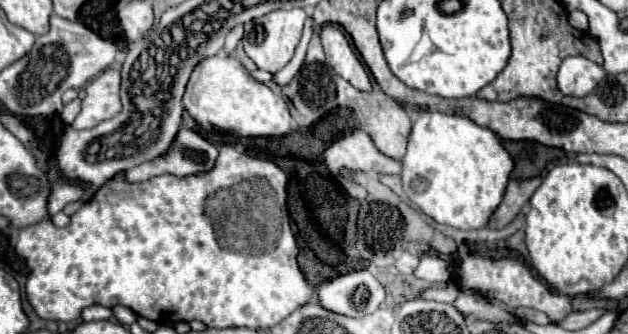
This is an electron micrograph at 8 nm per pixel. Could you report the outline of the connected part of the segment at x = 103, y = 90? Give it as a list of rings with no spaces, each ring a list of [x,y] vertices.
[[[108,68],[86,86],[86,98],[82,100],[82,110],[72,122],[72,128],[86,130],[116,116],[120,110],[120,70]]]

